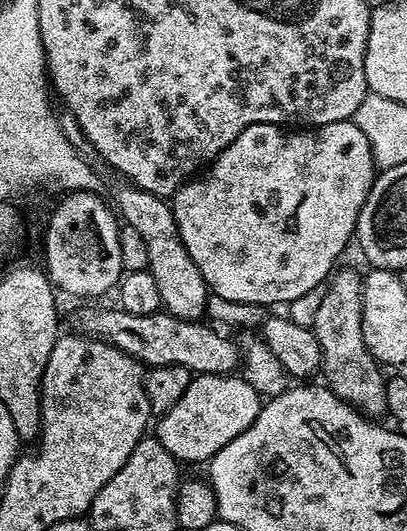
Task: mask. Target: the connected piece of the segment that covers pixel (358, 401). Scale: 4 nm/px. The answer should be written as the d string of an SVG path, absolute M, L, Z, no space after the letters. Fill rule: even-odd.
M338 268L325 283L324 300L316 312L312 327L322 353L321 373L326 373L325 385L342 402L359 410L371 420L386 414L386 379L383 367L368 352L364 344L362 327L362 284L363 275L354 270ZM383 373L383 374L382 374Z

